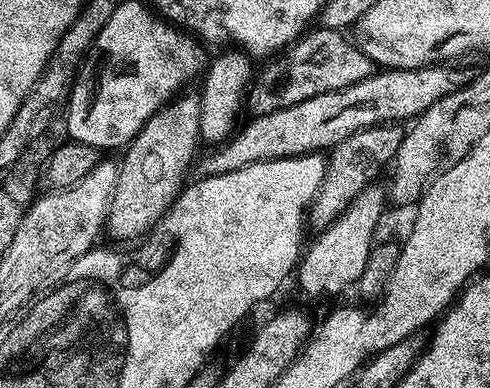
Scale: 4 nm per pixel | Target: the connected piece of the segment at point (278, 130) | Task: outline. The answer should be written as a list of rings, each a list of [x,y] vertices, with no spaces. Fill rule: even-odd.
[[[415,67],[414,69],[402,69],[401,71],[395,69],[380,69],[377,70],[366,81],[358,81],[358,85],[350,85],[346,89],[338,89],[334,93],[322,93],[318,97],[310,97],[310,101],[298,101],[298,105],[290,105],[286,109],[278,109],[277,111],[271,111],[265,115],[258,115],[249,118],[249,123],[244,128],[237,130],[235,134],[231,136],[223,145],[217,146],[216,151],[208,160],[204,163],[204,171],[210,175],[221,175],[222,173],[230,173],[234,169],[242,169],[248,163],[259,163],[262,159],[289,159],[295,155],[311,155],[313,153],[323,152],[325,149],[331,149],[336,146],[337,143],[341,143],[346,137],[350,137],[355,131],[361,131],[367,127],[379,127],[381,125],[392,125],[397,121],[404,121],[400,119],[408,119],[407,121],[415,120],[417,115],[421,115],[426,109],[430,109],[432,99],[440,99],[446,94],[446,87],[443,87],[440,83],[428,84],[428,79],[421,68]]]

